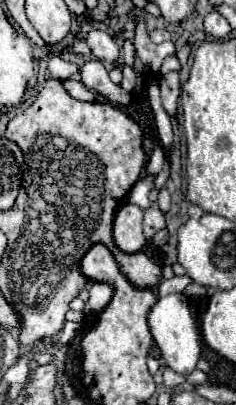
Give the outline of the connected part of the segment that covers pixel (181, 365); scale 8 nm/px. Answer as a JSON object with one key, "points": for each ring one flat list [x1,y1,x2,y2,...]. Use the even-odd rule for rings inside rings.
{"points":[[184,293,160,297,156,301,156,305,150,309,148,325,150,325,152,337,154,337,160,353,166,359,170,369,174,369,176,373,182,373,182,375,188,375,190,371,196,369,196,363,202,353,202,339,200,339,200,329,196,325,196,319,190,313]]}

